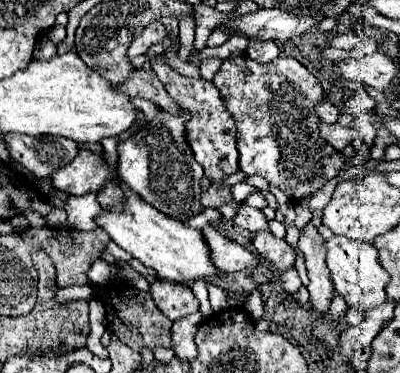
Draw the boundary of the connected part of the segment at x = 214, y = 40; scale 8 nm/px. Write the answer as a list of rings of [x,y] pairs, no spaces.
[[[217,26],[207,40],[208,47],[221,46],[230,38],[229,34],[221,26]]]

